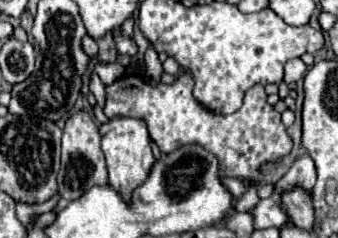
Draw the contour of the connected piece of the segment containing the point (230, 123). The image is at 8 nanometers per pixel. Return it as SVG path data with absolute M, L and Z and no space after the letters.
M129 72L115 84L105 86L105 90L107 90L107 104L105 104L107 118L129 116L145 120L149 136L157 142L163 154L171 154L183 144L203 146L219 160L221 178L233 176L233 178L259 180L261 164L289 154L293 146L281 122L281 114L267 102L267 94L261 84L253 86L245 94L243 106L229 116L213 114L193 98L191 94L193 80L191 76L187 76L187 72L183 72L171 86L157 84L155 88L151 88L141 76Z

